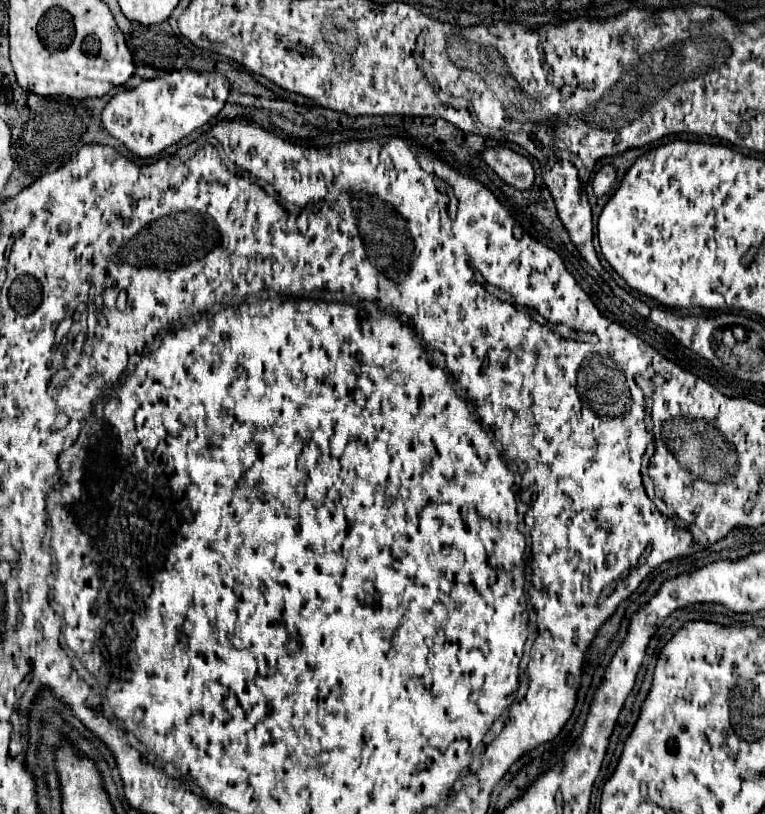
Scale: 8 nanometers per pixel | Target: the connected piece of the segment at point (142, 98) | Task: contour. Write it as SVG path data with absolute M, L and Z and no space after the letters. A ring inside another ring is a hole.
M183 69L163 79L145 81L129 93L115 95L105 105L101 123L107 133L123 143L135 157L149 159L215 119L225 105L227 93L229 81L223 75Z

